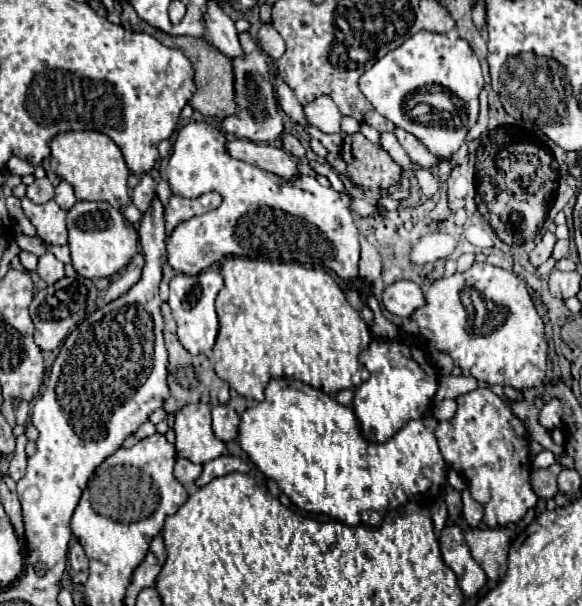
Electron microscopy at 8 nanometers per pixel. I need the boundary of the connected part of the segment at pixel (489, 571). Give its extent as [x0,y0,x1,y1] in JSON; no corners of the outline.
[465,528,511,580]

